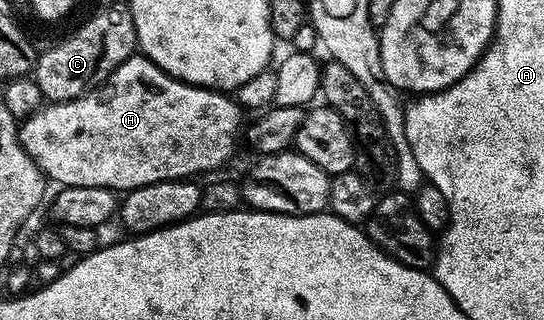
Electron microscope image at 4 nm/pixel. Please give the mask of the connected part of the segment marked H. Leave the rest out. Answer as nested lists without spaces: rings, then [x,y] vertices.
[[[134,53],[134,55],[128,59],[127,61],[123,61],[123,65],[119,65],[113,71],[113,74],[109,76],[108,79],[105,80],[104,83],[101,84],[100,87],[88,91],[85,95],[80,95],[77,99],[72,99],[71,101],[67,101],[66,103],[54,103],[52,101],[46,102],[44,106],[42,106],[40,111],[35,112],[34,115],[29,115],[24,121],[20,124],[19,134],[21,137],[21,144],[23,145],[23,149],[27,154],[31,157],[31,161],[35,161],[35,165],[38,169],[40,169],[41,174],[45,176],[46,180],[52,181],[53,179],[57,182],[57,185],[61,187],[107,187],[110,191],[114,193],[128,193],[134,191],[137,187],[142,187],[143,185],[151,185],[152,183],[162,183],[164,179],[180,179],[182,181],[188,180],[190,177],[197,177],[193,175],[201,175],[204,171],[217,171],[221,166],[224,165],[225,162],[228,161],[229,158],[232,157],[233,154],[237,151],[237,138],[242,138],[243,135],[243,127],[241,131],[241,115],[243,116],[243,109],[239,104],[237,104],[236,98],[232,94],[226,93],[224,91],[213,91],[210,87],[196,87],[195,85],[191,85],[190,83],[184,83],[183,81],[179,81],[178,79],[173,79],[169,76],[167,72],[163,69],[159,69],[156,65],[147,56]]]

